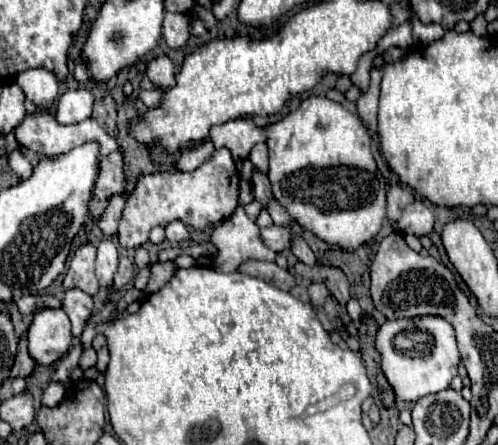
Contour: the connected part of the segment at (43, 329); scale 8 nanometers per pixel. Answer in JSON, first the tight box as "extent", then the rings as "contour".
{"extent":[29,309,71,365],"contour":[[[39,309],[29,327],[29,355],[37,365],[51,365],[71,347],[71,321],[63,309]]]}

